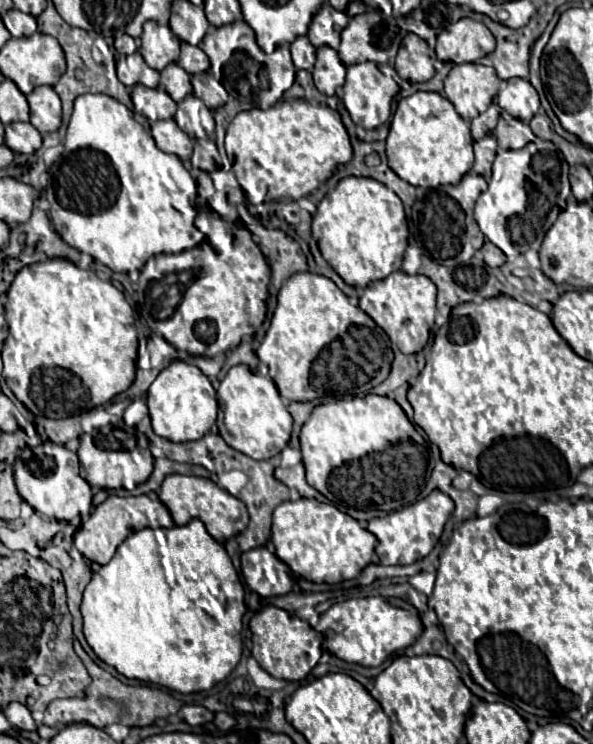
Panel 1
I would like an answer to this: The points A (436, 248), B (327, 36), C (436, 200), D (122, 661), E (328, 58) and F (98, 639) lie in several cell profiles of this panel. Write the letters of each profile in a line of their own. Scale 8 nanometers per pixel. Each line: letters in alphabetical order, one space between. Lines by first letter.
A C
B
D F
E

